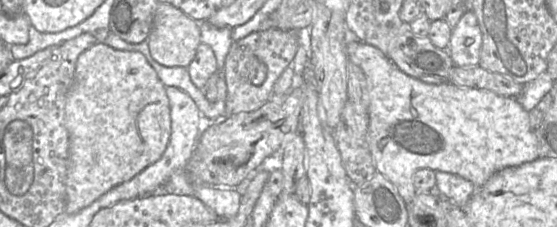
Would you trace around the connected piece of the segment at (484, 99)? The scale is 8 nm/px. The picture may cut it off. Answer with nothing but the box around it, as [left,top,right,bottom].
[346,41,540,204]

